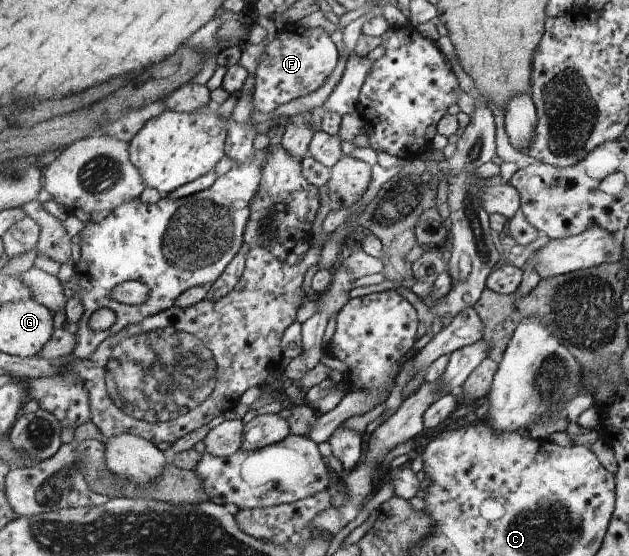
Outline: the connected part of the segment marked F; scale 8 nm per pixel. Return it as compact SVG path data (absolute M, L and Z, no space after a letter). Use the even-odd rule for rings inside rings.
M295 25L280 30L264 47L259 60L261 61L256 69L253 105L259 112L270 113L282 104L316 92L320 86L324 86L328 76L337 68L338 46L334 46L328 33L320 26L304 29Z

